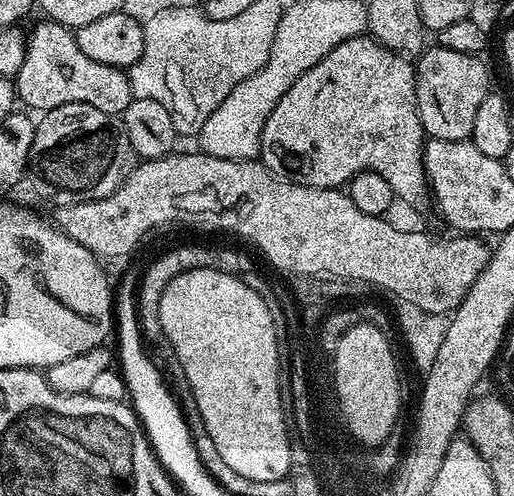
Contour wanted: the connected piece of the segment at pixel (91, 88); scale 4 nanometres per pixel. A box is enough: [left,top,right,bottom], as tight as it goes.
[16,20,135,116]

